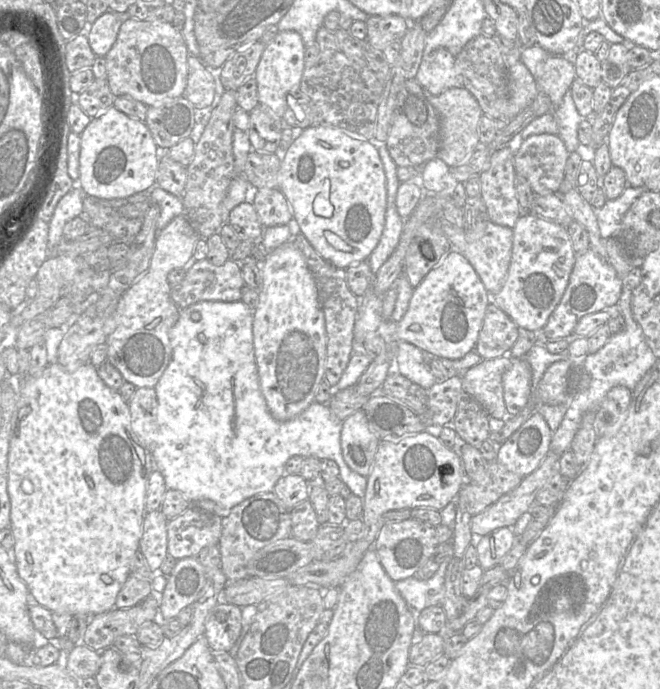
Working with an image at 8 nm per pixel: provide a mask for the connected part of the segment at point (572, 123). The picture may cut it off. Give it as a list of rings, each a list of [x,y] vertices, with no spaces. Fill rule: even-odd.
[[[570,90],[563,97],[561,105],[552,111],[556,117],[559,133],[569,153],[580,147],[578,127],[584,118],[578,113]]]

